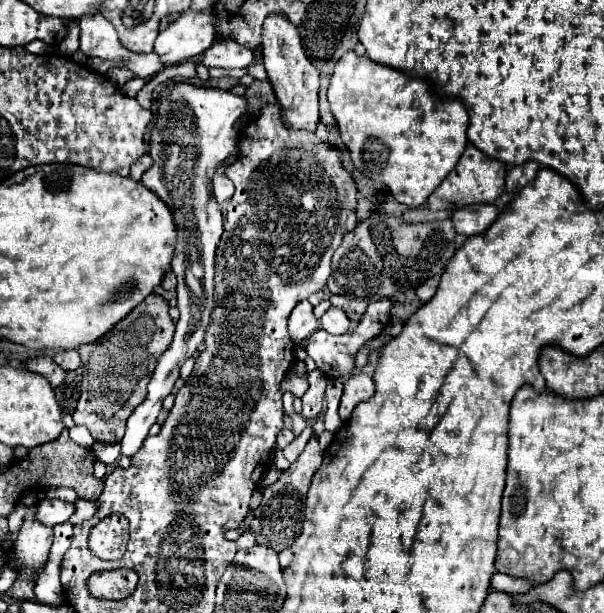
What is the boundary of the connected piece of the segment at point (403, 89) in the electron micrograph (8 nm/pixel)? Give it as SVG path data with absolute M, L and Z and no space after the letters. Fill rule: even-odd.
M346 52L334 66L328 102L340 138L364 176L382 182L396 202L416 208L440 186L458 164L468 138L468 114L462 102L432 94L428 80L408 78L400 70L376 64L366 56Z

